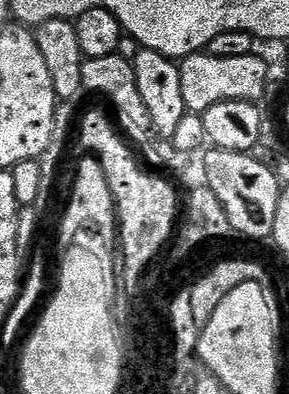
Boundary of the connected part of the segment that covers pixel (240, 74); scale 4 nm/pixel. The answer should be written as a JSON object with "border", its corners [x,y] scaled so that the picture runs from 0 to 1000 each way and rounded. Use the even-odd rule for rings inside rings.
{"border":[[[702,129],[671,135],[661,145],[626,147],[616,178],[623,180],[623,221],[637,231],[637,261],[647,279],[696,292],[740,264],[779,256],[903,259],[903,246],[920,236],[920,203],[934,195],[934,175],[920,168],[917,150],[893,142],[761,150],[737,145],[723,129]]]}

